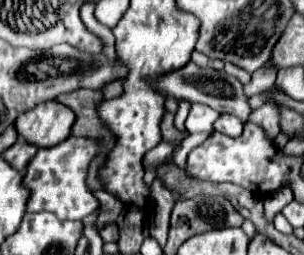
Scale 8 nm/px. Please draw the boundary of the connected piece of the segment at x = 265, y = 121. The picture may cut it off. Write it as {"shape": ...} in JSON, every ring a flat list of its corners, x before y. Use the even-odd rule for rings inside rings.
{"shape":[[264,105,264,107,252,111,250,121,256,123,256,125,260,125,262,129,266,129,268,137,274,139,278,135,278,131,280,131,282,115,280,115,280,109,276,105]]}

